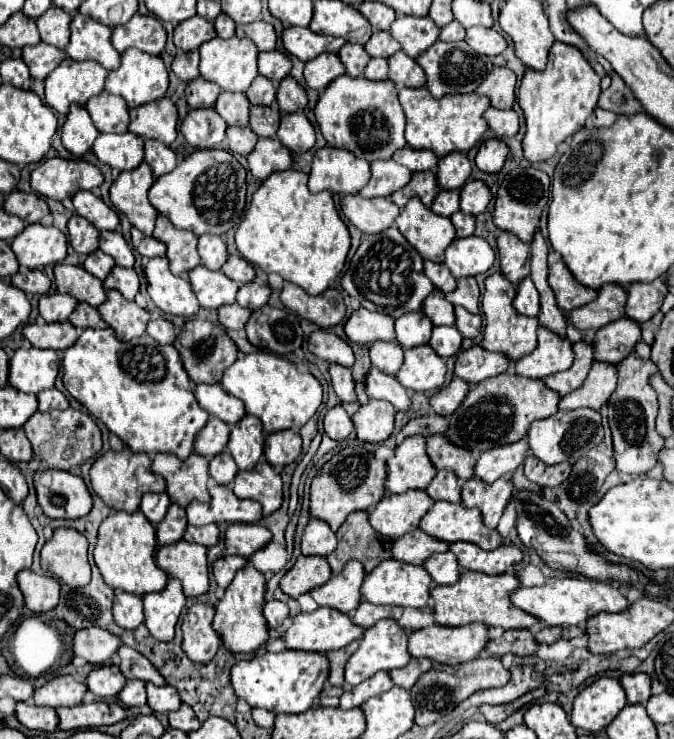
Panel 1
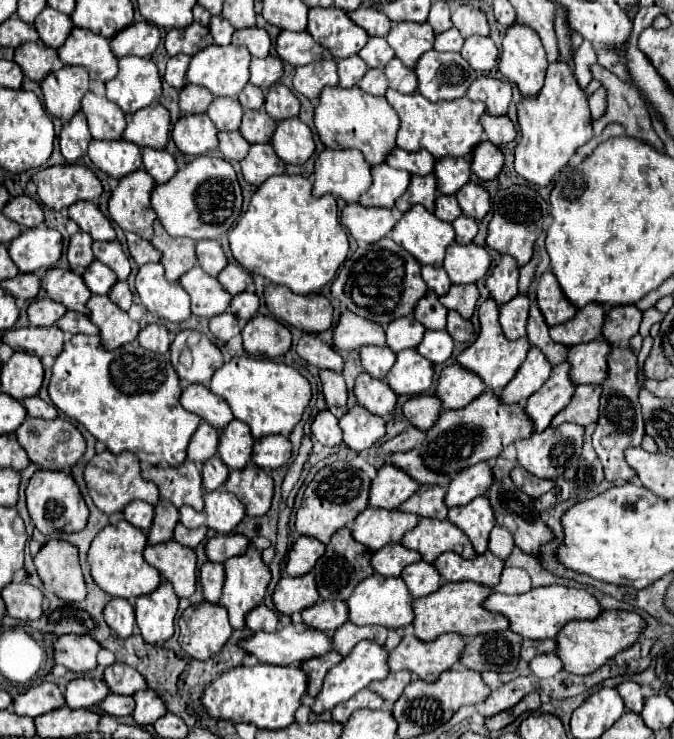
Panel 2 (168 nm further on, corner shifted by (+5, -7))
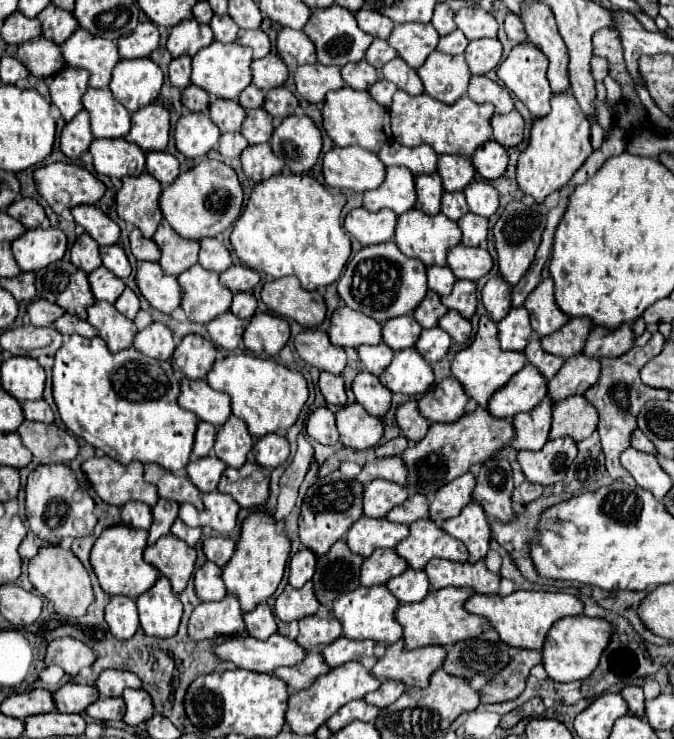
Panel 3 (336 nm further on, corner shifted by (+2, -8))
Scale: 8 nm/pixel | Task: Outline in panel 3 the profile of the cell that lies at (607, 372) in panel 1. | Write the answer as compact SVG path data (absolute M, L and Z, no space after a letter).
M577 394L555 404L549 438L555 440L561 436L573 436L579 442L591 436L595 428L597 428L595 406L591 406L591 402L587 402L583 394Z

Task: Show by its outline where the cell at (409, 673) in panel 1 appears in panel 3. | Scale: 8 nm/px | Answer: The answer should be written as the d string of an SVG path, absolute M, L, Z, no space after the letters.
M383 680L381 686L375 690L375 692L369 692L365 696L365 700L373 706L379 706L379 708L387 708L389 704L393 704L405 690L405 684L399 682L399 680Z

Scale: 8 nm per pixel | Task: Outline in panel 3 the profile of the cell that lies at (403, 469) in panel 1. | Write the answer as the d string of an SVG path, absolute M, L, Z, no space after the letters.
M377 478L365 486L363 510L371 518L383 518L393 506L403 504L405 500L407 500L405 486L385 480L385 478Z

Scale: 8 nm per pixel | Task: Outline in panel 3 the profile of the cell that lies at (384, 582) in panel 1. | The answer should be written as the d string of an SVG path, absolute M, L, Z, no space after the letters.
M375 584L375 586L359 586L357 590L339 596L339 600L335 600L333 604L333 614L341 620L343 634L347 638L353 640L371 638L375 642L393 644L403 634L403 628L395 618L397 608L399 608L399 600L389 592L389 588L385 584Z

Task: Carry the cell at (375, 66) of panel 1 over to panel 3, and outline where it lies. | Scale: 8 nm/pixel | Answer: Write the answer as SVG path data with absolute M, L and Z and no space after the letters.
M379 78L371 88L369 88L369 94L379 102L383 104L385 108L391 104L391 98L393 98L393 92L397 90L397 86L393 82L387 82L385 78Z

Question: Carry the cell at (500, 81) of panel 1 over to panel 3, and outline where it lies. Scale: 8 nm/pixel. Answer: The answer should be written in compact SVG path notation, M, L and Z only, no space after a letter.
M473 76L467 88L467 96L477 104L491 102L499 114L509 114L513 110L511 92L487 76Z

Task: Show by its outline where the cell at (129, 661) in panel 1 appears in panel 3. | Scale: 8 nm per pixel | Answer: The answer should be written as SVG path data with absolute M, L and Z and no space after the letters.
M103 670L97 678L97 690L101 696L121 696L125 688L141 688L139 676L127 670Z

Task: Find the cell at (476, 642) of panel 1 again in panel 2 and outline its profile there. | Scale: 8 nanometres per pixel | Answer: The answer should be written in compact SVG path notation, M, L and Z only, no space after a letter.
M404 635L400 645L388 653L388 667L392 673L410 671L426 683L434 683L442 671L458 663L464 639L460 635L440 635L436 641L424 643L414 635Z

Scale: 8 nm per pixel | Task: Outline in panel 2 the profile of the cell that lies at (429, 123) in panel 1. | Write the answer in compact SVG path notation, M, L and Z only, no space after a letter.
M394 89L386 91L386 99L400 117L400 131L396 135L396 145L404 151L428 149L434 155L434 159L464 157L464 155L472 153L472 149L484 137L484 129L480 125L480 115L486 111L486 107L480 101L470 101L468 97L462 97L458 101L430 103L418 91L404 95Z

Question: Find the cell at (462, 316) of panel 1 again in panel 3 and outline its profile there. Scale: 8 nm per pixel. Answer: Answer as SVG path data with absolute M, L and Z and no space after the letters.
M449 310L447 316L439 320L439 328L443 328L457 344L467 344L471 338L471 322L455 310Z

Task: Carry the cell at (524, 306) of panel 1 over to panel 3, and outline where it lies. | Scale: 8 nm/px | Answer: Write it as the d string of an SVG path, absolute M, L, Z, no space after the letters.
M525 306L511 308L511 312L497 324L499 328L499 340L503 350L517 350L521 352L531 336L531 322L529 312Z

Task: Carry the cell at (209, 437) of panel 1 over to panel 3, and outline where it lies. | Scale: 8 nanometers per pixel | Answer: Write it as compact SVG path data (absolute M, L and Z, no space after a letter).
M199 422L197 432L195 432L195 444L193 444L193 454L197 458L209 456L215 444L215 436L217 436L217 428L209 422Z

